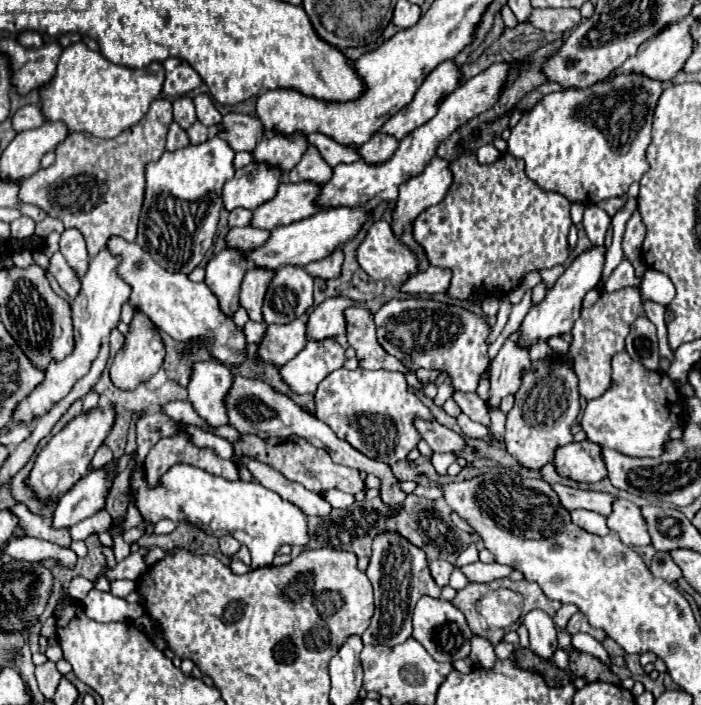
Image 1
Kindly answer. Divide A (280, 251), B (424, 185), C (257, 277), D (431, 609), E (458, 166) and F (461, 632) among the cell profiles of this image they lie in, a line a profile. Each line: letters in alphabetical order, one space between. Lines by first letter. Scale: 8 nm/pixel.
A
B
C
D F
E

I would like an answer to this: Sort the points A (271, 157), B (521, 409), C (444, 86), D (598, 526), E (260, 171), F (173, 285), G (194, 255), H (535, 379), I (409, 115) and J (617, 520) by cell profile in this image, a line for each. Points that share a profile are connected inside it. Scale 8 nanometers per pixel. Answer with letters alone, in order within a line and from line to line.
A
B H
C I
D
E
F
G
J

